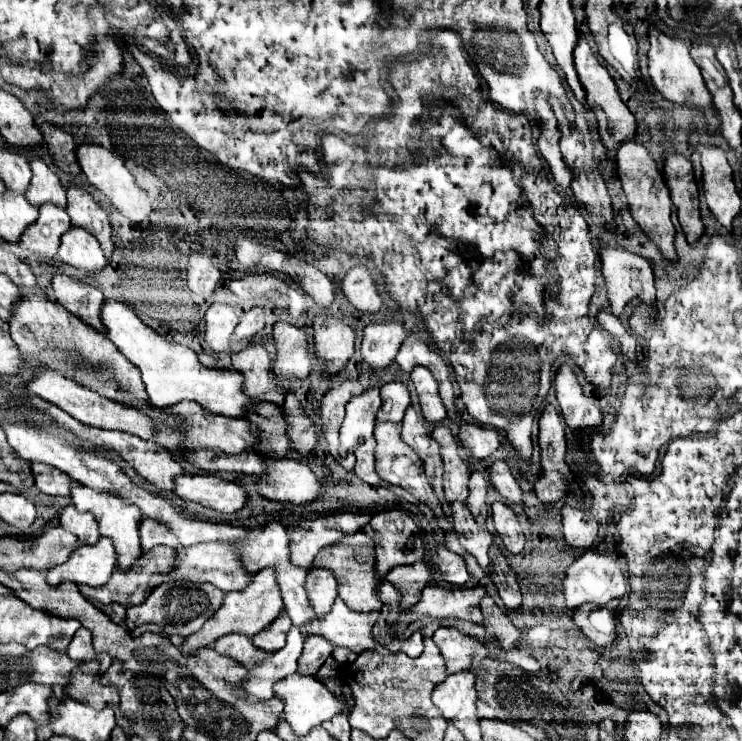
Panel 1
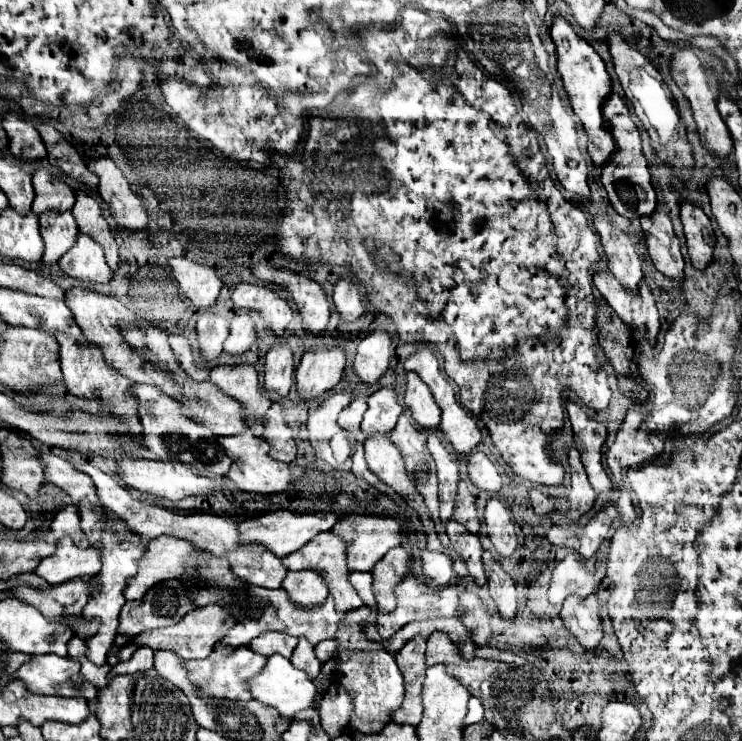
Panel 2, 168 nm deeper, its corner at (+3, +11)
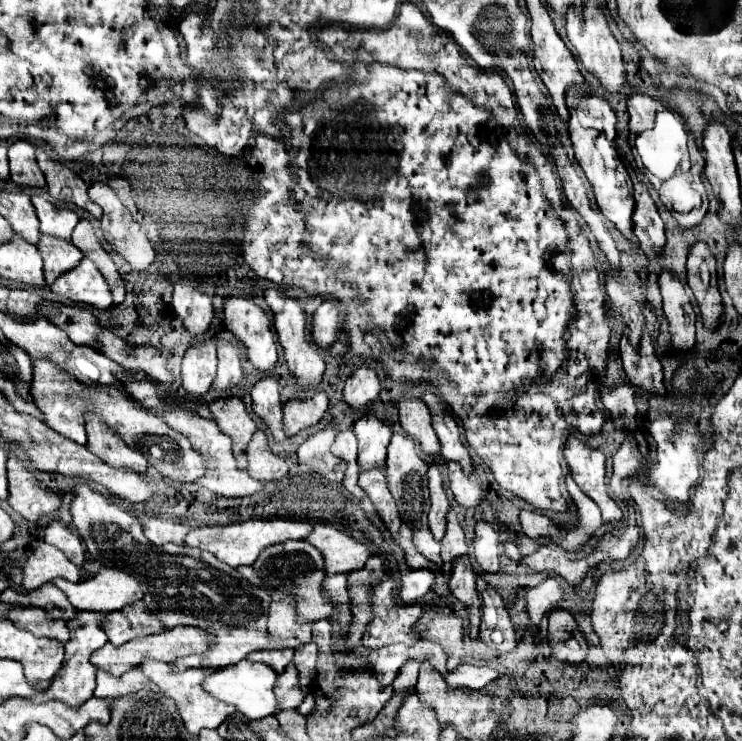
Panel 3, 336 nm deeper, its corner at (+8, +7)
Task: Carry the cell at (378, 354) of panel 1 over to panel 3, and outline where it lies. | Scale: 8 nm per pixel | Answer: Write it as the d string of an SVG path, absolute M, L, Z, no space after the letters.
M358 367L352 373L352 377L346 381L344 401L356 409L376 401L378 393L380 393L380 381L376 377L376 371L368 367Z

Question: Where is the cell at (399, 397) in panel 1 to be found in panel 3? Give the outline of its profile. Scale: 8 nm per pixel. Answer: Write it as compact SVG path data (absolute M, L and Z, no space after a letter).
M368 413L354 423L358 439L358 465L360 471L386 465L386 447L392 437L392 427L382 423L376 415Z

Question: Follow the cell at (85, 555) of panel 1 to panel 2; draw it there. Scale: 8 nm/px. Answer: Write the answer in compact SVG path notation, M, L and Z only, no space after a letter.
M71 537L57 541L57 551L51 557L45 557L35 573L43 577L49 585L67 581L67 577L97 575L101 571L101 549L89 545L81 549L73 543Z

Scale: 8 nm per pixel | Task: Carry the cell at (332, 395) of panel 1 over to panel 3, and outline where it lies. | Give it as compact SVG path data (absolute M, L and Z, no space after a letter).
M326 427L324 431L318 431L310 435L300 447L298 447L298 459L304 461L312 471L318 471L318 475L326 477L328 481L340 483L344 473L336 468L338 458L330 453L330 445L334 443L336 431L332 427Z

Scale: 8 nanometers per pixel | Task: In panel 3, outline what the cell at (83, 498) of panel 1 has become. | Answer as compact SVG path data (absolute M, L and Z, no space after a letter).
M78 611L78 617L74 621L68 621L68 629L70 629L70 641L66 643L66 657L64 663L60 667L60 671L56 673L52 685L46 689L46 699L50 701L60 701L72 709L78 709L82 703L86 703L96 689L96 669L94 665L90 665L90 655L100 649L102 645L108 643L106 633L102 631L102 613L94 613L94 611Z

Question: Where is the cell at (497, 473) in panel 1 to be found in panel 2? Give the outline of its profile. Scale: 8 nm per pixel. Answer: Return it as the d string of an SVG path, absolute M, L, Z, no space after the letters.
M475 451L471 455L469 479L473 485L477 485L481 491L487 491L487 493L497 493L503 487L503 477L497 465L483 451Z

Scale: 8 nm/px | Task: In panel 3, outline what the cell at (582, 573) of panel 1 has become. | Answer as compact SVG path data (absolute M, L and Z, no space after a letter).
M548 577L540 585L526 591L526 613L534 625L542 621L544 615L548 615L558 601L562 601L564 593L558 583L558 577Z

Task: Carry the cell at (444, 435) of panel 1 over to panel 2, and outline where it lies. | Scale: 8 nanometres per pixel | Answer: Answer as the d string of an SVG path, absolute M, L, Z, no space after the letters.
M431 429L427 447L431 451L431 457L437 463L437 477L439 477L439 503L441 503L441 521L449 521L453 515L453 501L457 497L457 483L459 483L459 467L457 459L451 457L439 435Z

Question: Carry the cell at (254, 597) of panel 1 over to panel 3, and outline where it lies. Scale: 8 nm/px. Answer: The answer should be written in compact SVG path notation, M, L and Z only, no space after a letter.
M176 627L176 629L170 629L170 631L160 633L160 635L136 637L134 641L128 641L126 645L120 645L120 647L114 647L112 643L106 643L102 649L98 649L98 651L92 653L90 663L92 663L96 669L108 671L110 675L120 677L122 673L126 673L126 671L130 671L130 669L134 669L134 667L140 667L146 659L170 663L170 661L174 661L174 659L178 659L178 657L184 657L184 655L190 655L190 653L202 653L202 651L208 649L206 637L208 637L208 633L202 633L202 629Z

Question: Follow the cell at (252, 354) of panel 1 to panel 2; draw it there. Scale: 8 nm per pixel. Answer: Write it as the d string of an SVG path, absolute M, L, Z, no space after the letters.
M217 365L211 369L211 381L223 389L223 393L247 405L247 421L251 421L251 425L265 417L267 409L271 407L271 399L259 385L255 365Z

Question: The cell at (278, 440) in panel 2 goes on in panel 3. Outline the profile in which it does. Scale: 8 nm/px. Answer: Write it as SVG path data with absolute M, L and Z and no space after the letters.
M262 431L254 433L254 437L246 445L244 453L248 457L248 475L258 481L264 481L264 483L278 481L288 471L288 463L280 455L270 451L268 439Z

